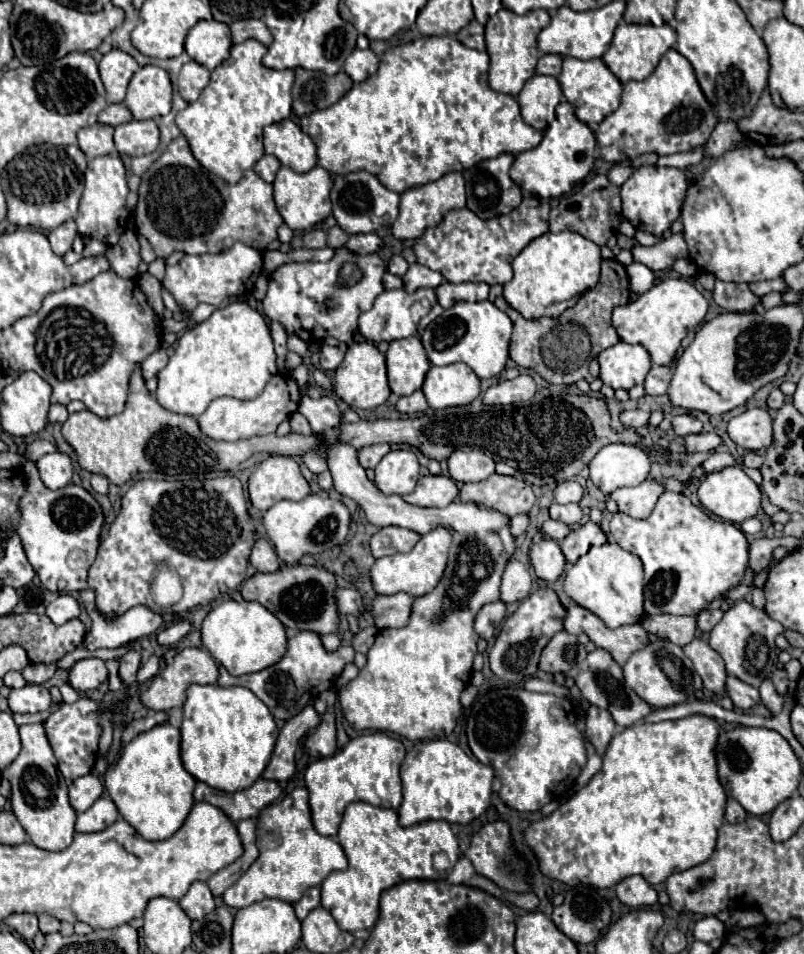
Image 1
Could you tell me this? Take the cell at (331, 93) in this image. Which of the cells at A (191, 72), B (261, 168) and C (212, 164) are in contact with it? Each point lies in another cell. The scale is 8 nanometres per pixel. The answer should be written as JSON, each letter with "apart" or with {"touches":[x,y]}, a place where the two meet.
{"A":"apart","B":"apart","C":{"touches":[291,93]}}

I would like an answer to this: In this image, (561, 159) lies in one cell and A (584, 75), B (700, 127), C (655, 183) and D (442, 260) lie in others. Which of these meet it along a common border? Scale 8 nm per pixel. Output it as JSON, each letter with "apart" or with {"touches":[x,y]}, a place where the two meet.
{"A":{"touches":[574,112]},"B":{"touches":[597,145]},"C":"apart","D":{"touches":[536,196]}}

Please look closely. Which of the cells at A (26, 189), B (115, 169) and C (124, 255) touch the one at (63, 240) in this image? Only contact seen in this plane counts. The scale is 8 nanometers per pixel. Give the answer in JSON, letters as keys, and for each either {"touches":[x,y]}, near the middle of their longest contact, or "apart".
{"A":{"touches":[60,224]},"B":{"touches":[76,226]},"C":"apart"}

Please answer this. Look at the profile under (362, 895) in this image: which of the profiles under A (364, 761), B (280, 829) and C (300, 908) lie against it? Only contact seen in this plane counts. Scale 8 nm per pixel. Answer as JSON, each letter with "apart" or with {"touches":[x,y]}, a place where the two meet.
{"A":{"touches":[364,802]},"B":{"touches":[346,858]},"C":{"touches":[320,895]}}

